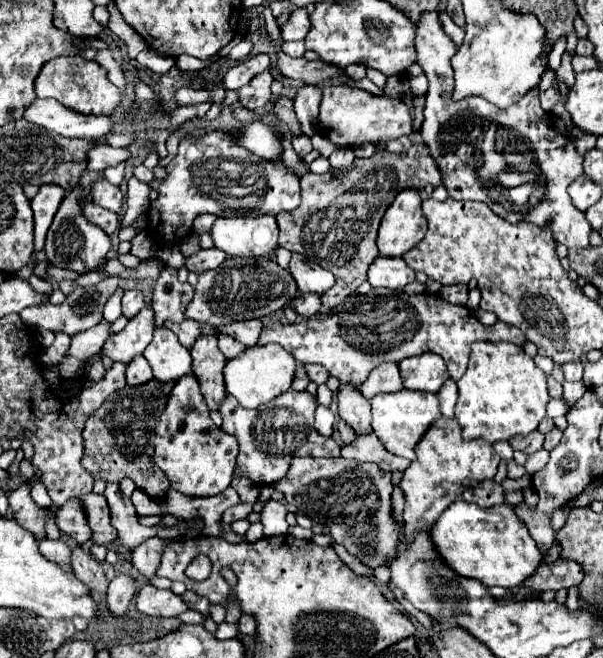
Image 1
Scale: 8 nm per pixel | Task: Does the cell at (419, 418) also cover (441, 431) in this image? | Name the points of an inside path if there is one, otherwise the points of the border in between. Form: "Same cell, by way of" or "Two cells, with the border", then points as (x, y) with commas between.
Two cells, with the border (410, 462), (416, 459), (414, 448), (422, 440), (427, 429), (430, 429), (430, 426), (442, 416)

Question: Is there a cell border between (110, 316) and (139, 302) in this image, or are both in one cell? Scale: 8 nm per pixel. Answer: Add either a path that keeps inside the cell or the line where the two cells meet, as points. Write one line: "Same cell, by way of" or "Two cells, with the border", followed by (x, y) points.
Two cells, with the border (123, 315), (121, 299), (123, 298), (126, 289)

